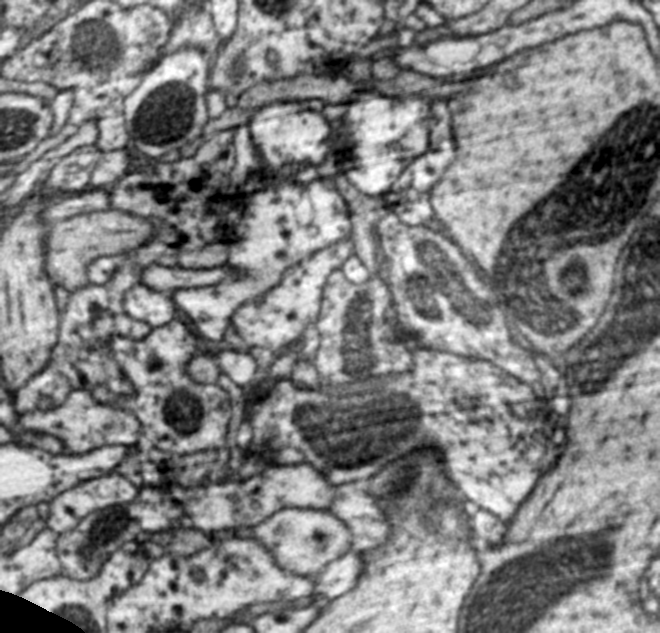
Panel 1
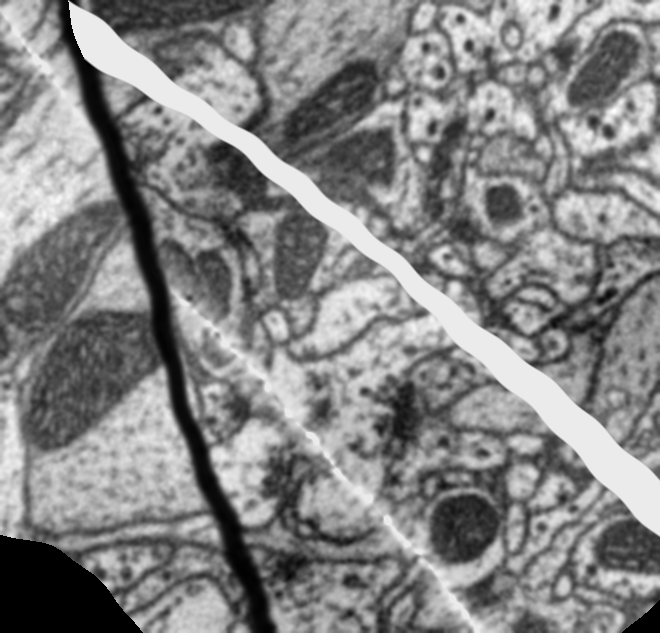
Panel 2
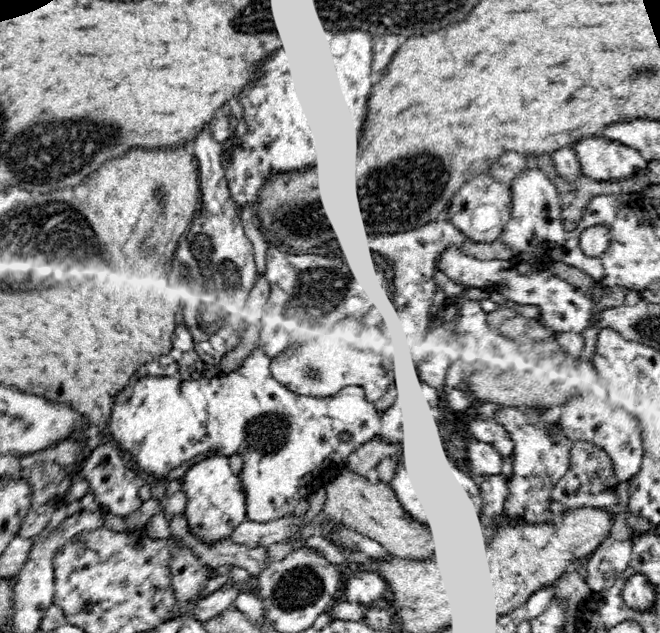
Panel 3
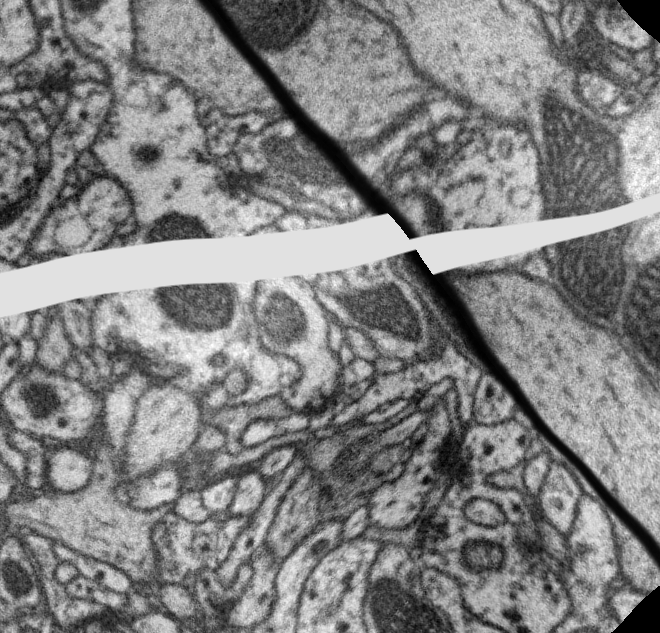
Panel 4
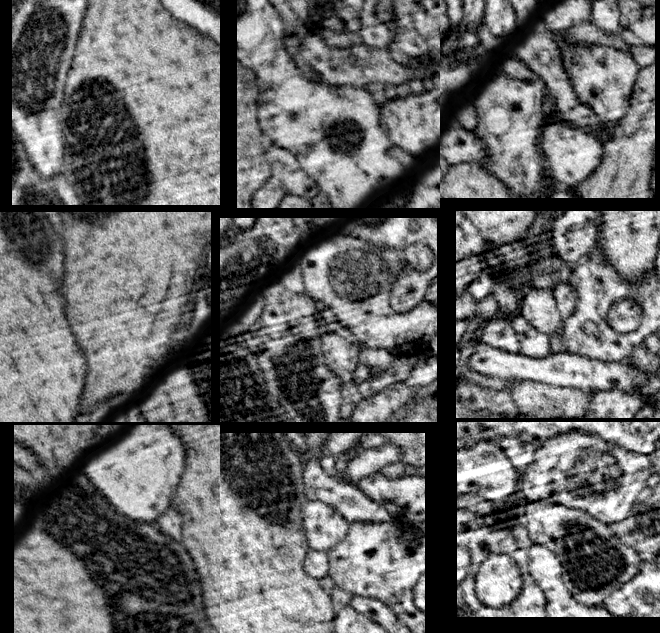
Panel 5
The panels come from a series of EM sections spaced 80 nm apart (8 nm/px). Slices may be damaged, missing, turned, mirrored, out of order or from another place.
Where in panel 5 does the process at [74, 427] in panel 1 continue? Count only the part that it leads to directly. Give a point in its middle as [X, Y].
[615, 408]

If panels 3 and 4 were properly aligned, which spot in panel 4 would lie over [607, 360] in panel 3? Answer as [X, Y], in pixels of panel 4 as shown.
[337, 562]

